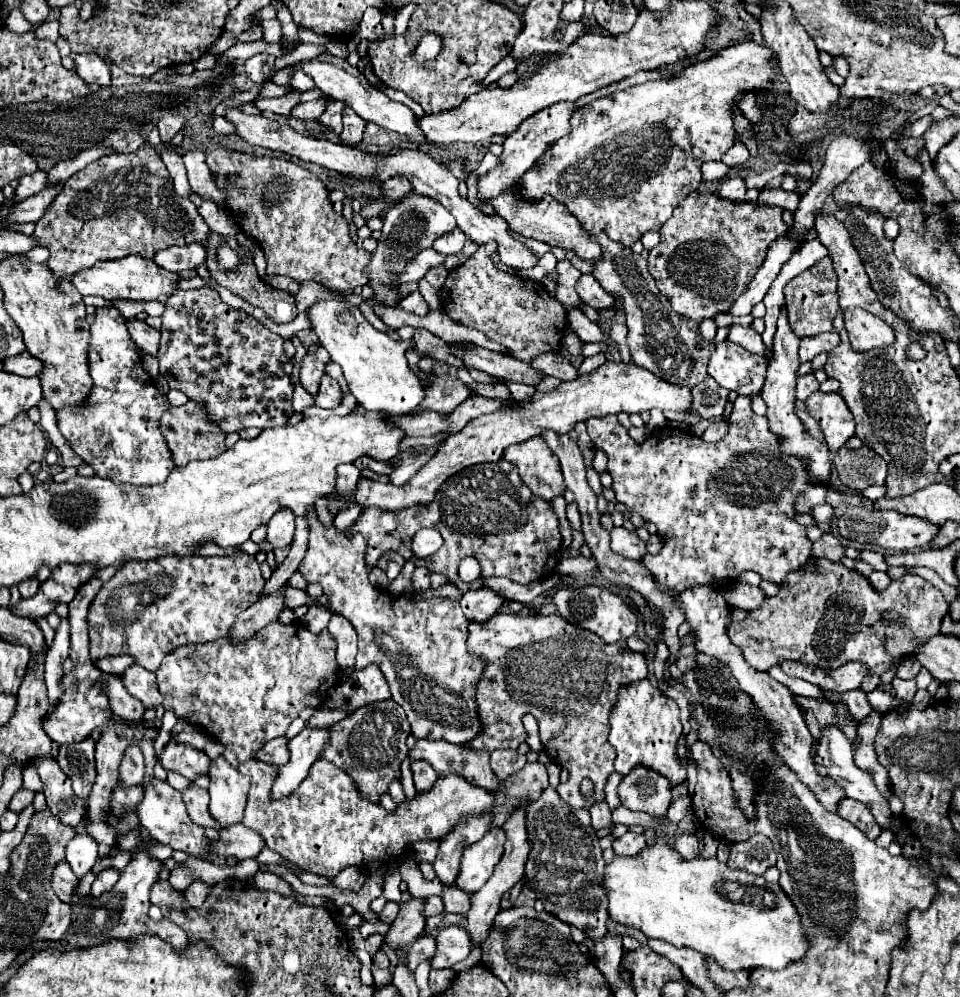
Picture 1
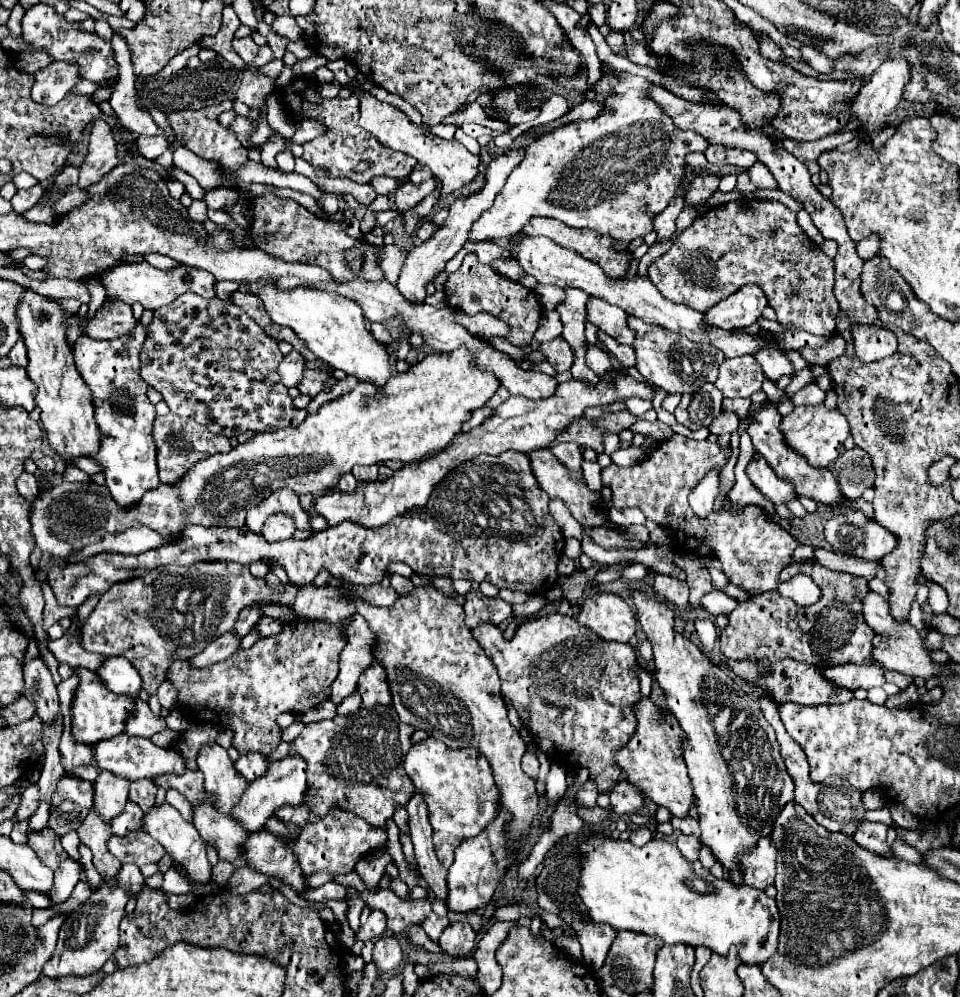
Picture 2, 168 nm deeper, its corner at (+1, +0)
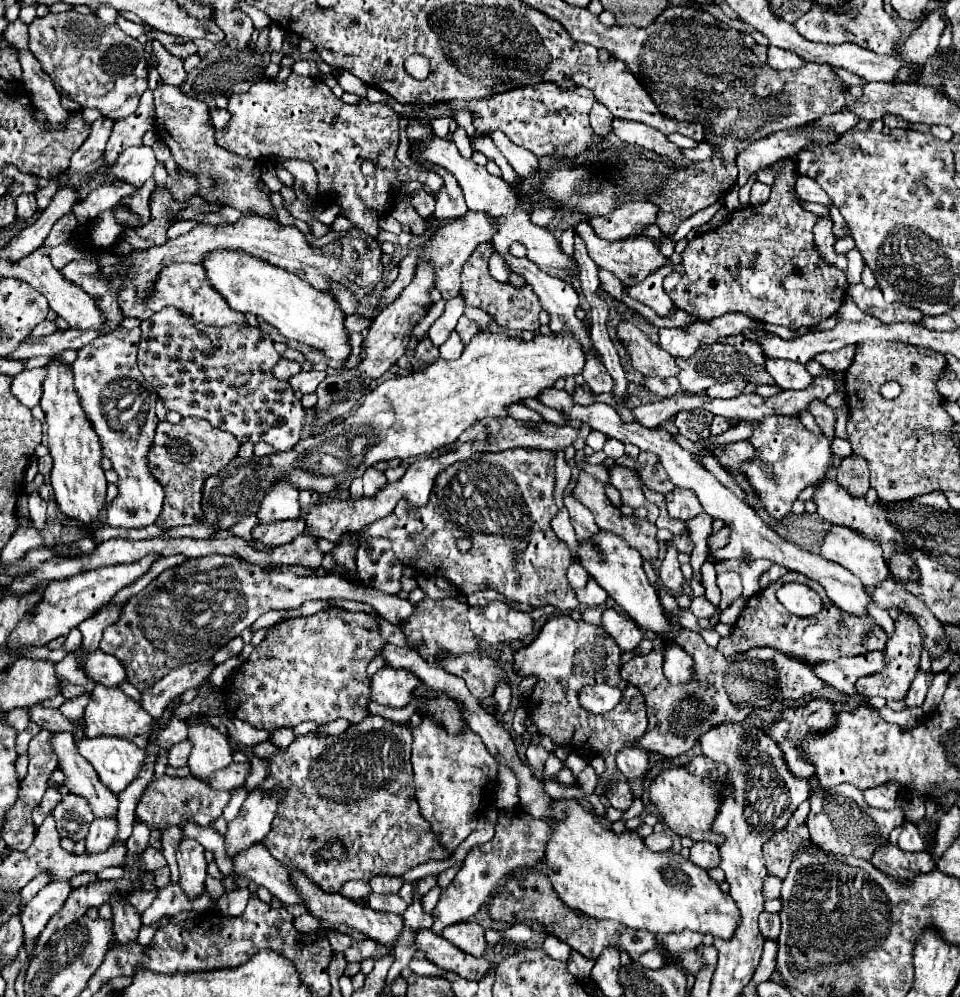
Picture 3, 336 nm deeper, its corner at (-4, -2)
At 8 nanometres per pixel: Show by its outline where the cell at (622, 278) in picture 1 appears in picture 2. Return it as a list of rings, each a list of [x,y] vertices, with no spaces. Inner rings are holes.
[[[629,316],[627,318],[629,328],[635,332],[635,356],[637,364],[635,368],[655,386],[667,390],[669,394],[685,394],[691,390],[697,390],[703,382],[715,382],[717,378],[717,368],[719,362],[723,362],[723,352],[715,350],[713,346],[707,344],[695,344],[689,342],[687,338],[679,338],[679,334],[665,330],[655,324],[647,324],[641,318]]]

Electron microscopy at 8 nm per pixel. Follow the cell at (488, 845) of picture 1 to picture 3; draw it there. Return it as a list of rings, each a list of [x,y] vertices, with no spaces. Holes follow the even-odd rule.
[[[520,806],[512,810],[500,810],[498,812],[498,824],[496,824],[496,834],[490,842],[476,846],[468,852],[462,870],[456,874],[456,878],[450,882],[450,886],[442,892],[432,916],[434,916],[434,934],[442,934],[446,926],[466,922],[472,918],[480,906],[492,896],[492,892],[500,886],[500,882],[520,870],[520,868],[532,868],[544,858],[544,840],[548,836],[548,824],[544,820],[528,816]]]

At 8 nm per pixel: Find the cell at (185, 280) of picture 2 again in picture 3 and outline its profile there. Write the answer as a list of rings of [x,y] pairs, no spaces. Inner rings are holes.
[[[174,264],[172,268],[164,268],[160,280],[156,280],[156,292],[152,292],[152,298],[148,298],[148,308],[152,312],[160,312],[164,306],[174,306],[176,310],[194,316],[196,322],[206,326],[222,328],[230,324],[246,324],[246,318],[240,316],[240,312],[228,310],[224,300],[220,300],[220,294],[208,288],[208,280],[204,282],[204,270],[200,268],[200,264]]]

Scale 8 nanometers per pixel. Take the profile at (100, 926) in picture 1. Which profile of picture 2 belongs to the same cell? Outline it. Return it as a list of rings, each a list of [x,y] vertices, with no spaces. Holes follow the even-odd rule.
[[[107,886],[93,890],[89,900],[79,904],[63,922],[53,958],[43,966],[43,976],[89,976],[103,968],[107,958],[119,948],[119,924],[125,916],[125,906],[133,896],[121,886]]]

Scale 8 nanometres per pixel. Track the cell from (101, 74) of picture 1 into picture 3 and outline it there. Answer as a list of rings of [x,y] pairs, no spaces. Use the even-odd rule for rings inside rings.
[[[18,50],[18,62],[22,64],[22,82],[32,100],[32,106],[42,110],[52,128],[60,130],[68,124],[68,112],[60,106],[60,94],[52,88],[52,80],[44,76],[40,62],[30,50]]]

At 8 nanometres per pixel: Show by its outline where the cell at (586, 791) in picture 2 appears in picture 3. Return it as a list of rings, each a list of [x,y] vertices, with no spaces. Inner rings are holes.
[[[586,764],[586,768],[578,774],[578,788],[582,790],[582,794],[586,794],[586,796],[590,796],[590,794],[594,794],[594,788],[596,788],[596,772],[594,772],[594,768],[590,766],[590,764]]]

